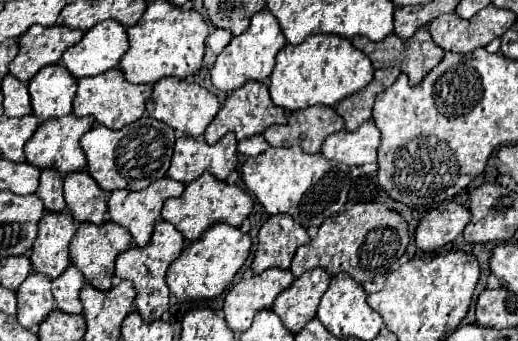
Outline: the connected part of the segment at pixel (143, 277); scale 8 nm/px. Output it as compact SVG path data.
M160 220L154 226L154 232L152 232L152 238L150 238L148 246L144 246L144 248L132 246L132 248L128 248L126 252L122 252L116 258L116 270L114 270L114 274L118 278L130 280L134 284L134 288L136 288L136 300L134 300L136 308L138 308L140 316L144 320L148 320L148 322L162 318L162 314L168 310L170 290L168 290L168 284L166 284L164 276L166 276L168 264L180 254L182 248L184 248L184 236L180 234L180 230L172 222Z

